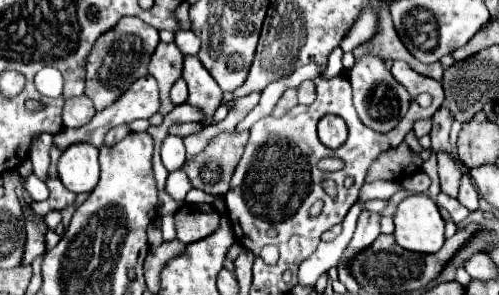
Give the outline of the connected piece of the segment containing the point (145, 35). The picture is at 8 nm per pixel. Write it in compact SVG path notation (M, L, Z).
M122 17L110 31L98 37L86 61L86 95L94 101L96 109L116 101L138 77L146 75L146 65L158 41L158 31L138 17Z

